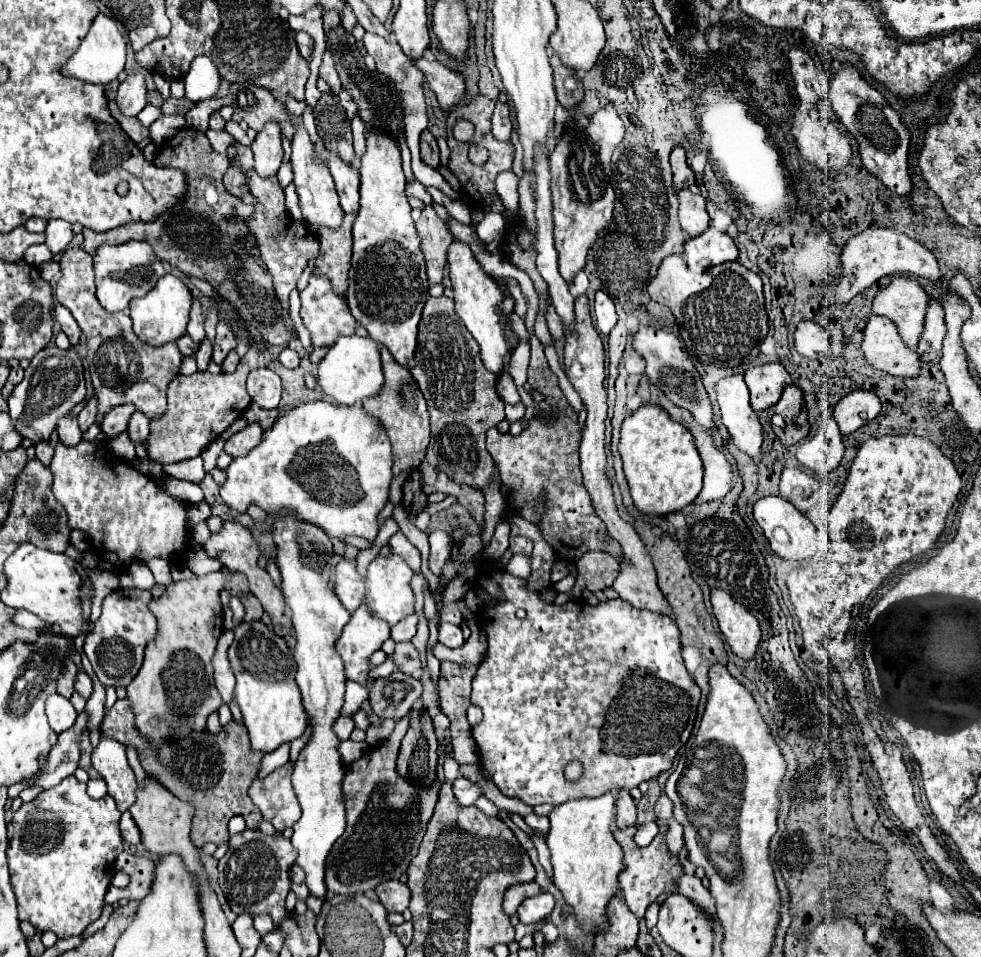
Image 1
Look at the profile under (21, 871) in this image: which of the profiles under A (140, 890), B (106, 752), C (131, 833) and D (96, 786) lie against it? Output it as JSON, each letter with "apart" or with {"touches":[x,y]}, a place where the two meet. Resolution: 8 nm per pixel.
{"A":{"touches":[115,860]},"B":{"touches":[114,802]},"C":{"touches":[118,827]},"D":{"touches":[91,796]}}

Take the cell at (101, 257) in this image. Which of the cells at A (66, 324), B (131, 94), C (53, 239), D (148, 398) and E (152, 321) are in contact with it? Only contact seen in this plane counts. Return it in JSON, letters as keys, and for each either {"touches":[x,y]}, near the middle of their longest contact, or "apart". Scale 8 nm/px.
{"A":"apart","B":"apart","C":"apart","D":{"touches":[96,289]},"E":{"touches":[147,292]}}

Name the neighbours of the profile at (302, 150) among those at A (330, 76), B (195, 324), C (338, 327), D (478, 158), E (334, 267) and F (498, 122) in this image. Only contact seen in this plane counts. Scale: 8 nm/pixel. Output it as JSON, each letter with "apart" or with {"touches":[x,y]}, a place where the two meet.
{"A":"apart","B":"apart","C":"apart","D":"apart","E":{"touches":[330,227]},"F":"apart"}

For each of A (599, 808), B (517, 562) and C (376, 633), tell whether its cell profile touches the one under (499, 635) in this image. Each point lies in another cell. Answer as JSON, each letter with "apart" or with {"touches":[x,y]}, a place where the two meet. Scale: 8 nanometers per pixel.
{"A":{"touches":[586,797]},"B":{"touches":[513,575]},"C":"apart"}

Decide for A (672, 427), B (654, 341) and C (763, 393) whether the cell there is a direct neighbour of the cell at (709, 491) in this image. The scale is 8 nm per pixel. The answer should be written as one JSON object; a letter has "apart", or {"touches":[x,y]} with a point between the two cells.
{"A":{"touches":[692,442]},"B":{"touches":[684,408]},"C":"apart"}

